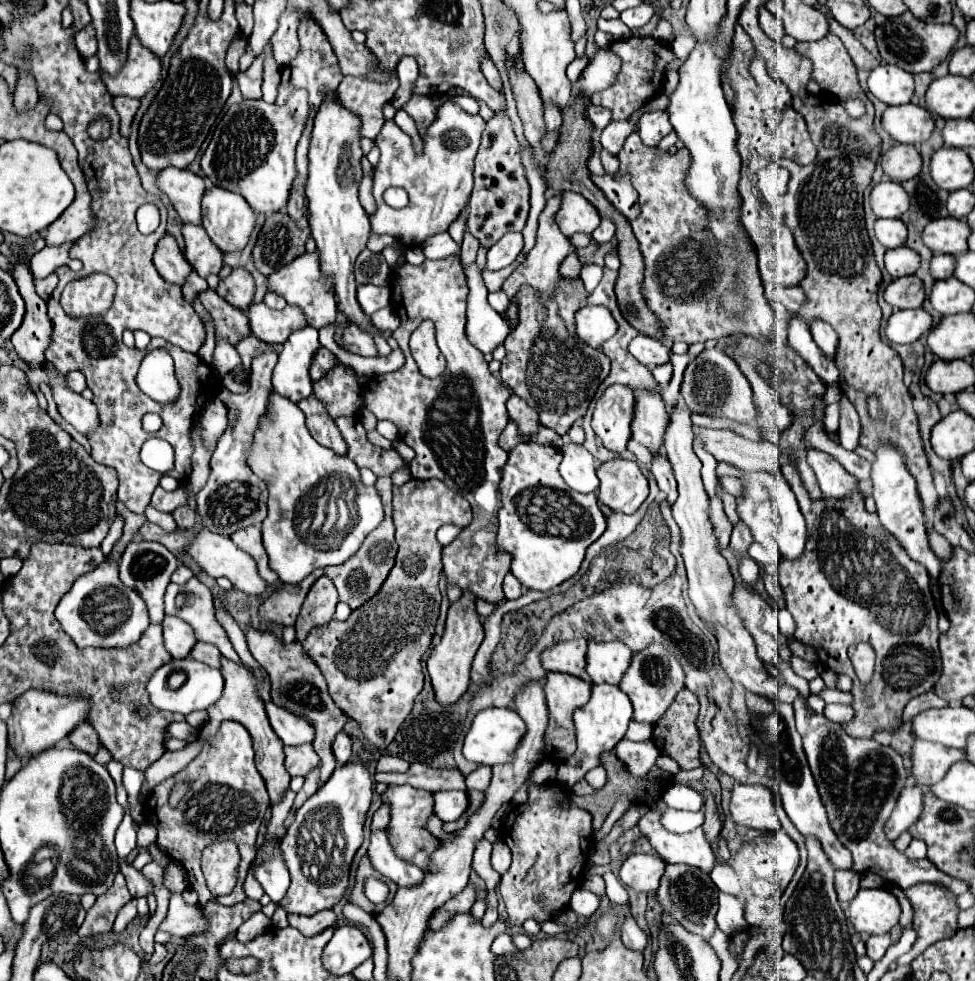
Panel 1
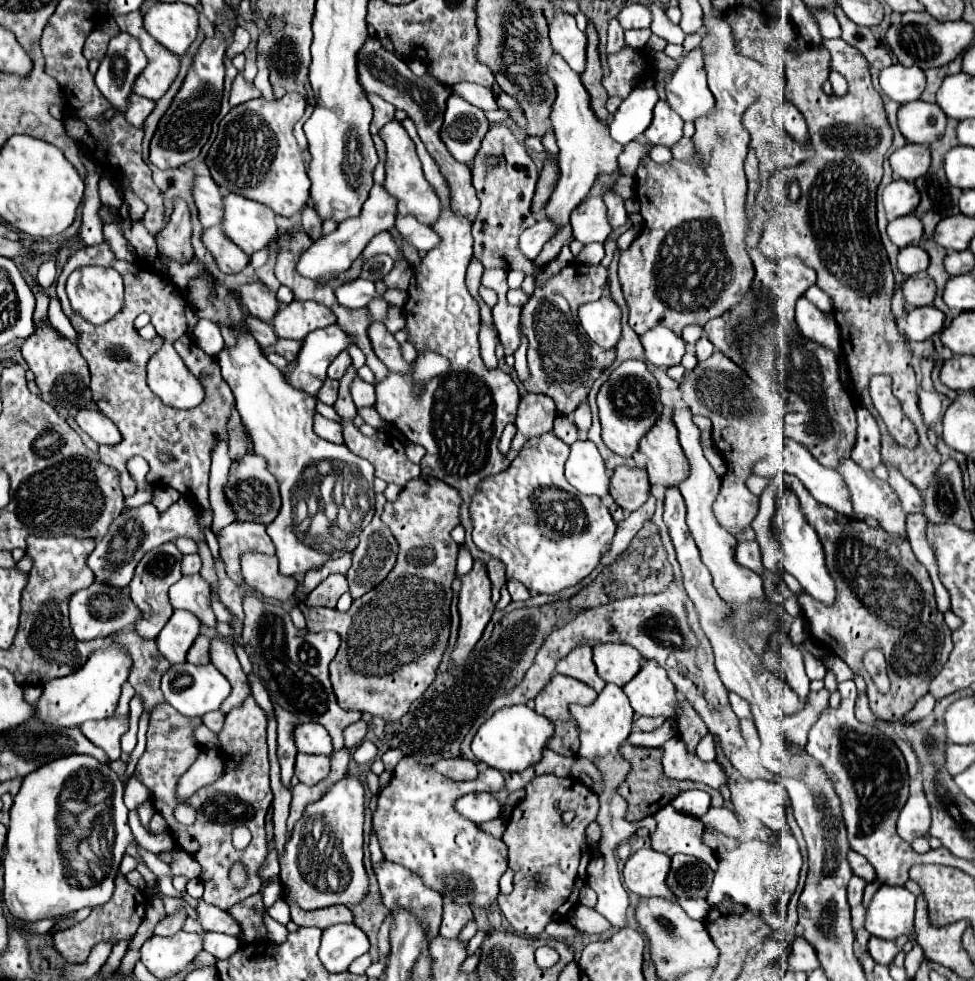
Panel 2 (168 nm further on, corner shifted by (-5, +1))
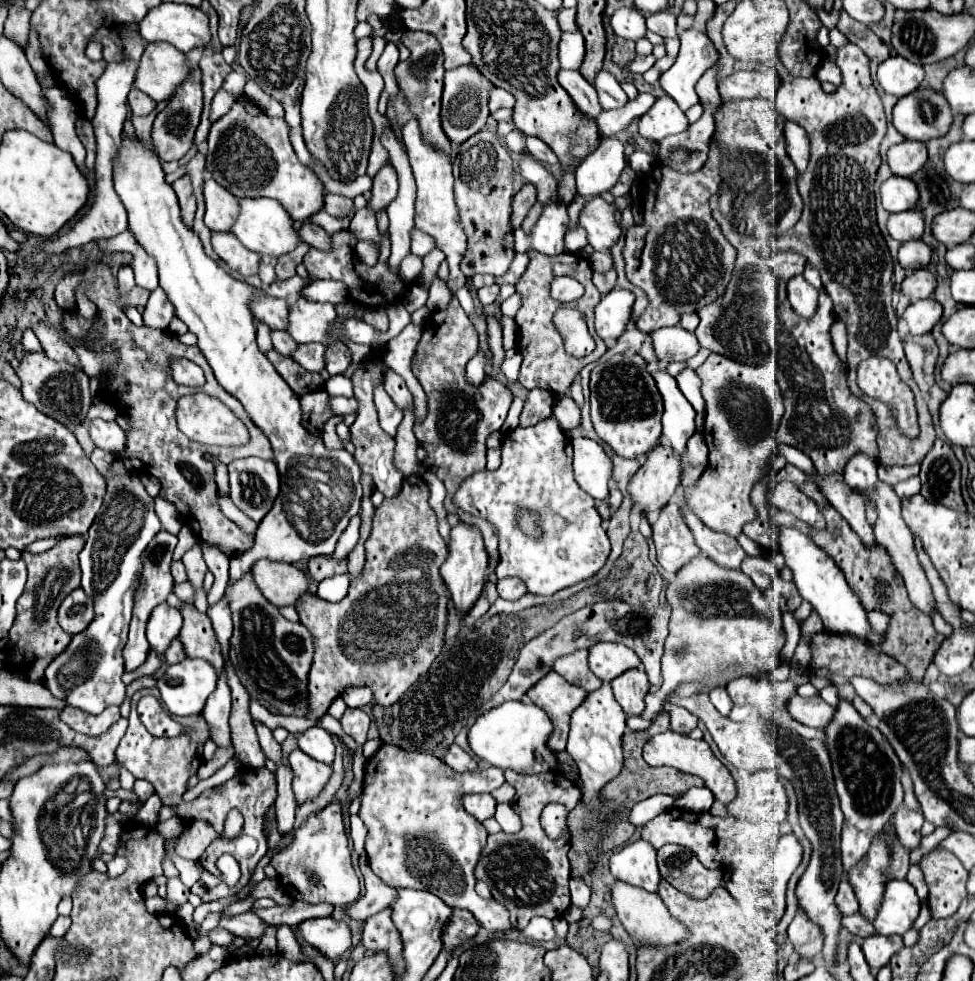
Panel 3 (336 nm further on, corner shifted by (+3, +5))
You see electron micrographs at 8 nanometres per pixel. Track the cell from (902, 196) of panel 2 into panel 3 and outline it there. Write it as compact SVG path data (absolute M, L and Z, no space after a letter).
M893 175L881 185L881 201L889 213L909 211L917 203L917 187L911 179Z

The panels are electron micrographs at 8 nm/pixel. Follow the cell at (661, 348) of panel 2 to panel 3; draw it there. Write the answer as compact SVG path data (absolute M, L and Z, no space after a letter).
M681 325L673 327L661 327L651 333L655 353L659 361L671 363L671 361L687 361L695 357L701 349L697 337L689 331L685 331Z

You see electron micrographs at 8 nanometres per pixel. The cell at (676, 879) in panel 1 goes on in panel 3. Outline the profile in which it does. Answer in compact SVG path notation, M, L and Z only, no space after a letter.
M665 845L657 851L657 861L661 877L693 899L705 899L723 883L723 873L705 869L687 847Z

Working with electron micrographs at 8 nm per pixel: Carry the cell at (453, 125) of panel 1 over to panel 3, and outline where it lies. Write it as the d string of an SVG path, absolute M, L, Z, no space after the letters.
M455 67L445 71L445 89L443 89L443 107L441 107L441 123L447 133L447 137L453 143L463 143L471 135L479 133L485 127L485 121L489 117L489 89L493 85L473 67Z

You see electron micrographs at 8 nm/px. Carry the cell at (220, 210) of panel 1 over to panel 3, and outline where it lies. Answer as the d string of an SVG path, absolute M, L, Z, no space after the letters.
M267 197L239 199L239 205L241 205L241 213L239 213L239 217L233 225L233 235L247 249L261 253L261 255L265 253L265 255L271 255L271 257L281 257L281 255L293 251L297 247L297 243L301 241L299 231L293 227L291 215L275 199L267 199Z

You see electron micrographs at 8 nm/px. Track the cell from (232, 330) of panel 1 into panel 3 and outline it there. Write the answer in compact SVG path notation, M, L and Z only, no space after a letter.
M273 331L271 337L273 337L273 347L275 347L275 351L277 351L279 355L291 357L293 351L297 349L297 343L295 343L295 341L291 339L291 335L285 333L285 331Z

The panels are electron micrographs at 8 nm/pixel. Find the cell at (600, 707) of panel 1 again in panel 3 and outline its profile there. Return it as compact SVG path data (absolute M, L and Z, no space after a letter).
M603 683L601 689L593 691L587 695L583 705L579 705L573 715L571 715L571 729L569 729L569 741L567 741L567 753L575 759L579 767L579 777L583 781L583 803L591 811L599 811L601 799L599 791L603 789L605 783L615 779L619 771L623 769L623 753L621 753L621 743L623 743L623 733L627 729L625 725L627 715L615 703L613 691L609 683Z

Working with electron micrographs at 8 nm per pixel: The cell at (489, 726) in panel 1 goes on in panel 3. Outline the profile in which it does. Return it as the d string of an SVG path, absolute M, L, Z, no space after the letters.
M505 701L503 705L483 713L469 731L471 751L499 769L511 769L521 775L537 775L545 771L553 771L557 767L557 755L547 747L547 739L551 735L551 719L543 709L533 703L521 701Z

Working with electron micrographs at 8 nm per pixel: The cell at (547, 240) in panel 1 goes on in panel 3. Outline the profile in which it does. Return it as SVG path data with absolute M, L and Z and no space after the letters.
M559 71L559 83L565 87L565 91L571 95L579 111L583 111L589 119L595 119L603 109L597 101L597 93L593 85L579 73L579 71Z

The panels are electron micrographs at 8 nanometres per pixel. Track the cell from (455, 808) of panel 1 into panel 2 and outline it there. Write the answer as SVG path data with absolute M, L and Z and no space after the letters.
M469 793L455 801L455 811L473 823L491 821L501 815L499 803L491 793Z

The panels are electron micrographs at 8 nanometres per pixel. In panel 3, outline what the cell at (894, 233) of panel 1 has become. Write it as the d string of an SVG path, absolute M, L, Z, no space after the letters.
M911 209L911 211L889 215L887 229L889 229L893 239L905 243L905 241L911 241L911 239L921 239L921 235L925 231L925 221L921 219L919 211Z

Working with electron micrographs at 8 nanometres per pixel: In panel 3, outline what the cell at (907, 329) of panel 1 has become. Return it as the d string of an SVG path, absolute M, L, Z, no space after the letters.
M929 297L923 301L911 303L905 309L903 319L905 319L911 335L923 335L923 333L929 333L941 321L941 313L943 313L941 303L937 303L935 299Z

